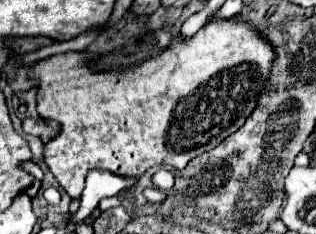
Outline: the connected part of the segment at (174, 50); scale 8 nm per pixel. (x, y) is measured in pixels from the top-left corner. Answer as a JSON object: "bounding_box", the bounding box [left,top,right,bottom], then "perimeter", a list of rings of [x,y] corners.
{"bounding_box":[33,19,273,199],"perimeter":[[[211,19],[187,41],[175,35],[169,49],[123,73],[93,73],[83,53],[63,53],[37,61],[33,65],[33,79],[37,79],[37,111],[45,119],[57,119],[61,123],[61,135],[45,145],[45,163],[73,199],[81,197],[85,177],[91,169],[107,169],[121,177],[143,175],[155,165],[183,169],[191,159],[215,149],[245,123],[269,75],[271,61],[273,47],[269,47],[265,37],[249,23],[237,19]]]}

